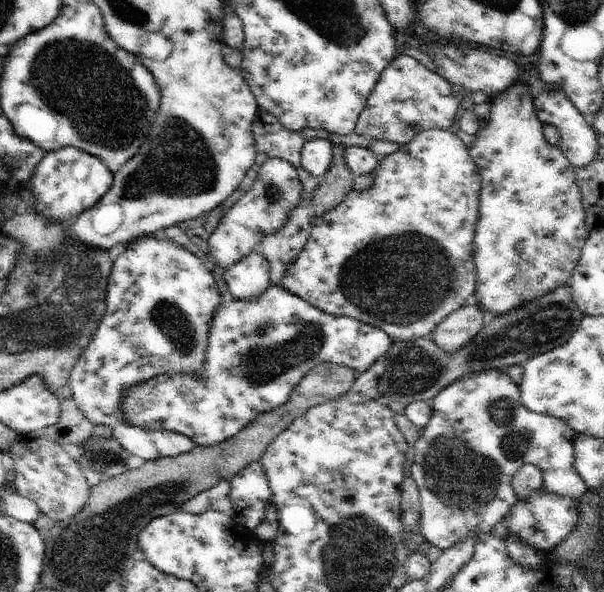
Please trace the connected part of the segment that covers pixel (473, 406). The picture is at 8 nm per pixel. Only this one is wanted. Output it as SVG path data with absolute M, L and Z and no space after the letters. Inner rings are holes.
M491 369L467 373L437 393L429 404L432 417L416 442L411 474L420 492L419 532L433 547L447 550L465 537L489 534L510 513L510 506L517 502L517 495L510 491L509 484L523 465L535 465L542 470L546 491L577 500L588 491L586 481L574 465L574 442L579 434L566 420L536 413L523 406L520 388L508 371Z

